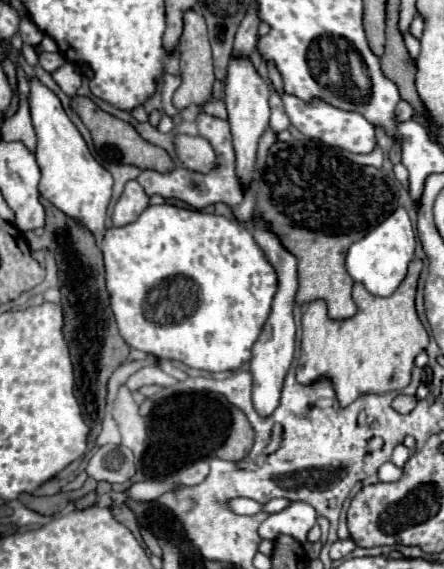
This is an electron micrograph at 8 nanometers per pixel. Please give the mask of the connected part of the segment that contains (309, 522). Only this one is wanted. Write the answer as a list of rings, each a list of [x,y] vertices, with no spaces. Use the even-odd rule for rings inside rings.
[[[291,502],[287,508],[283,508],[277,514],[271,514],[267,518],[267,526],[259,528],[261,538],[275,540],[281,534],[293,536],[297,542],[307,542],[307,532],[315,526],[317,512],[313,506],[305,502]]]

